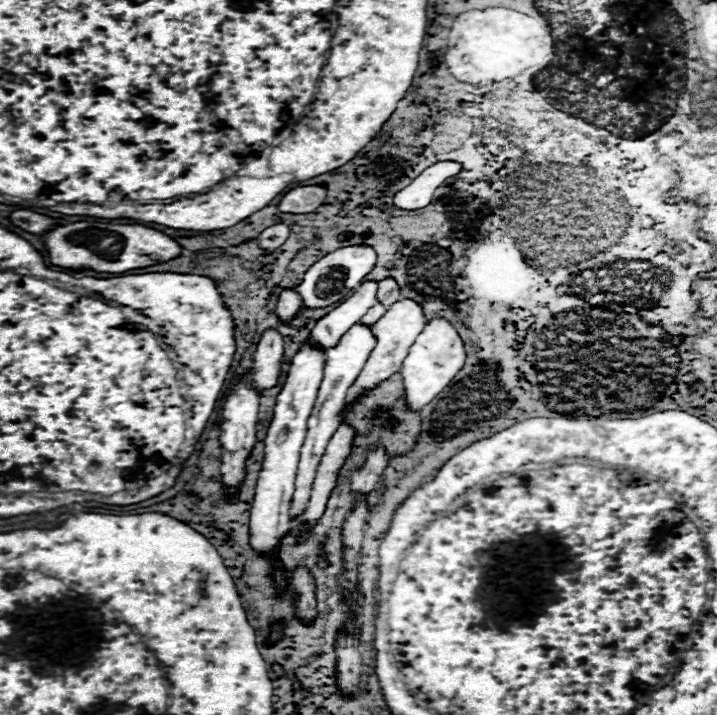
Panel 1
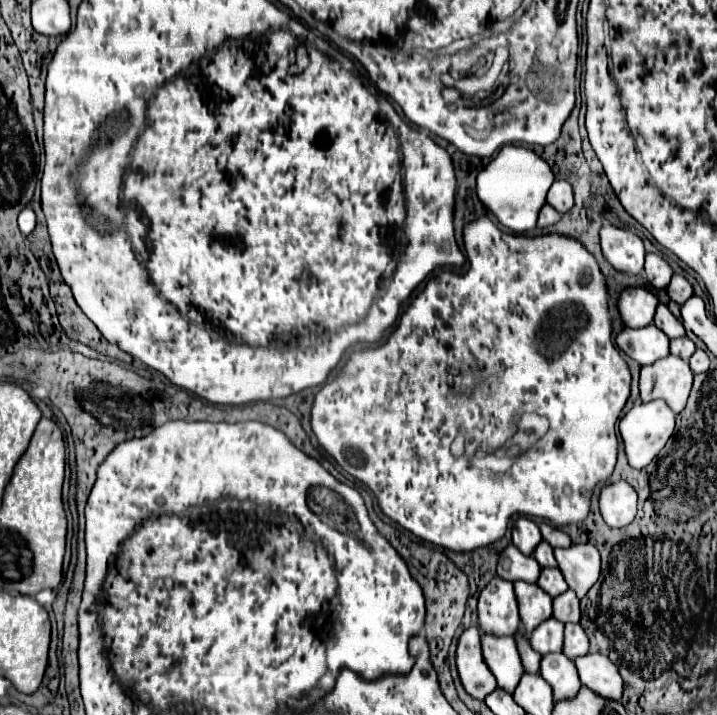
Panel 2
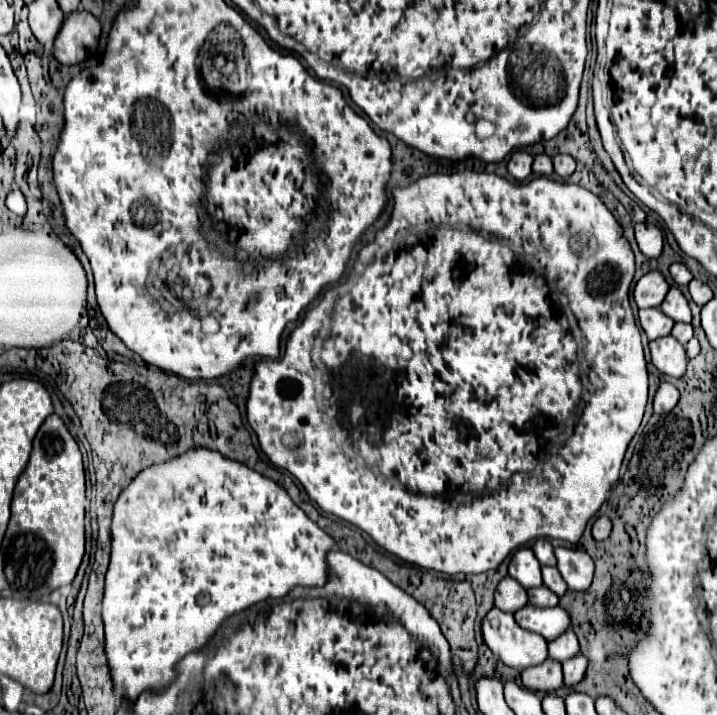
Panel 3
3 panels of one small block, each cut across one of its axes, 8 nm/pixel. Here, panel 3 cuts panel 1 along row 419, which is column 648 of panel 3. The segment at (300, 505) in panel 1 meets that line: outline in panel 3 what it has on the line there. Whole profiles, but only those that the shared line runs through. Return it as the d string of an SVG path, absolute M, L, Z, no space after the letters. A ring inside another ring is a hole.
M648 308L648 310L640 310L640 326L646 332L648 340L656 340L662 336L668 336L674 322L660 310L660 308Z

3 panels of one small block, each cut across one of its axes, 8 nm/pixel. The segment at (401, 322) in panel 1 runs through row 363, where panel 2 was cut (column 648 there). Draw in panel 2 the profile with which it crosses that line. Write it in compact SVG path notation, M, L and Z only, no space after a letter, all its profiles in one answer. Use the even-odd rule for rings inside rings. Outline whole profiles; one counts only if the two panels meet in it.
M666 356L640 370L640 398L642 402L652 402L664 398L664 402L674 410L682 412L692 388L692 372L686 360L678 356Z

